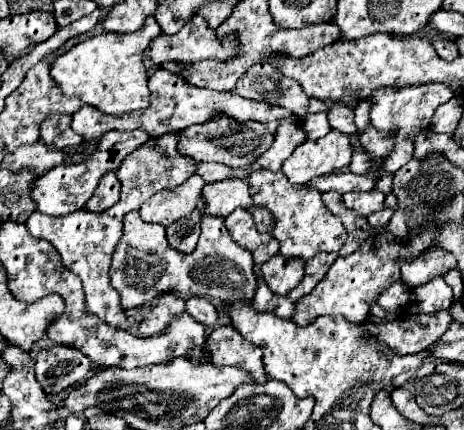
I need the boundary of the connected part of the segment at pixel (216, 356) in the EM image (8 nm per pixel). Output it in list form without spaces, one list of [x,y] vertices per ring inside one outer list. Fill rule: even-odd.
[[[232,324],[220,326],[208,336],[208,352],[214,366],[242,368],[252,376],[252,382],[256,384],[264,384],[268,380],[260,348],[248,344],[248,340],[244,340]]]

